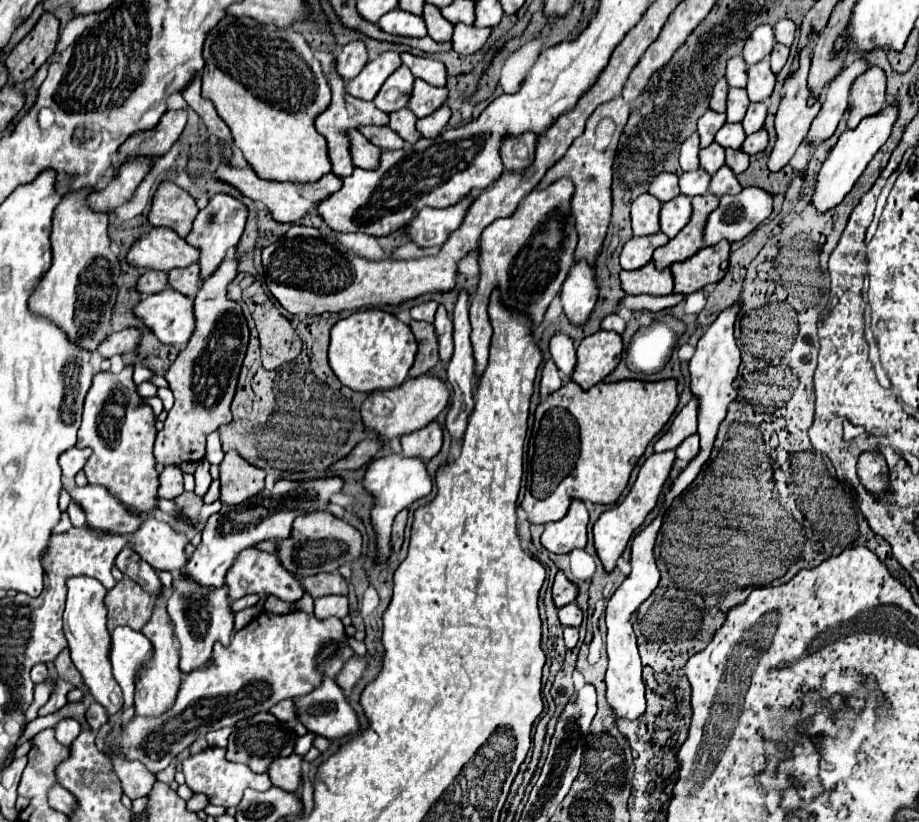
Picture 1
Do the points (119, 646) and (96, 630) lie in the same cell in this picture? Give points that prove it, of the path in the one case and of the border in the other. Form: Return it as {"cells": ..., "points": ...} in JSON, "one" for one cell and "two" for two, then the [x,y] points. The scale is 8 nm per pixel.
{"cells":"two","points":[[109,633],[109,664],[112,666],[114,679],[122,688],[124,696],[122,709]]}

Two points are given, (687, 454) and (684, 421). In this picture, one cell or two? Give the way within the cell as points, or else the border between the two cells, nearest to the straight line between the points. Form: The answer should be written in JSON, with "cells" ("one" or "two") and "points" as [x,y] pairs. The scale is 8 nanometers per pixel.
{"cells":"two","points":[[675,450],[676,447],[678,447],[678,445],[682,444],[682,441],[684,441],[686,437],[691,437],[692,435],[697,434]]}

